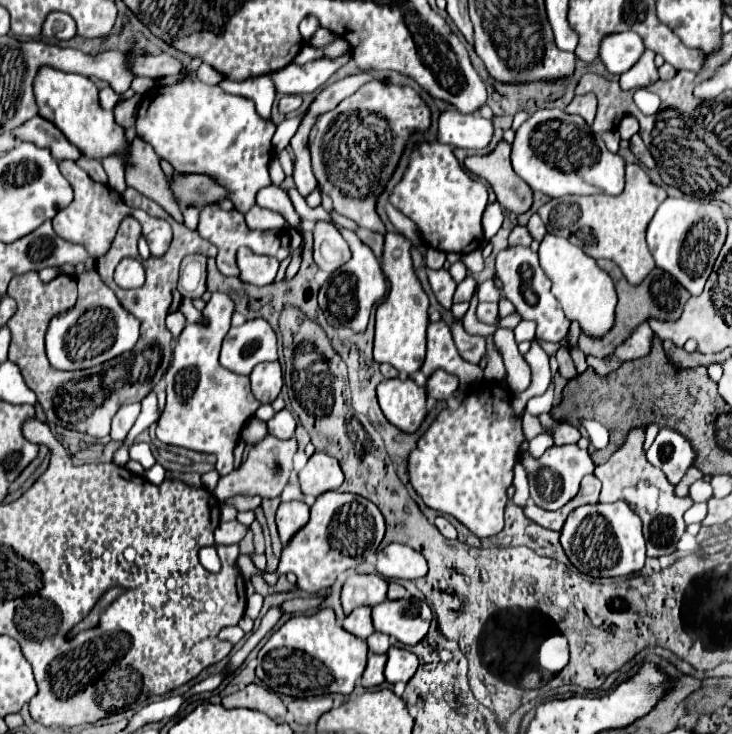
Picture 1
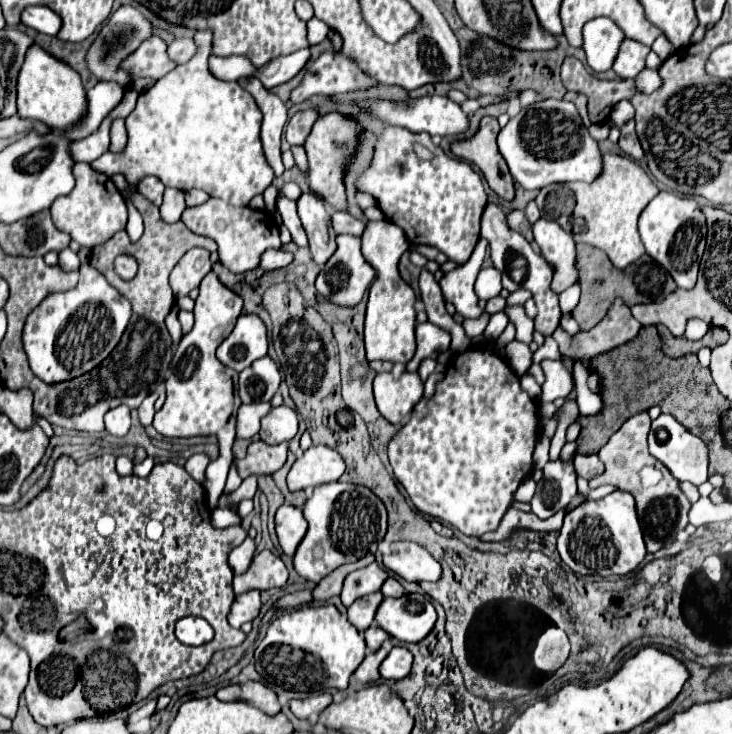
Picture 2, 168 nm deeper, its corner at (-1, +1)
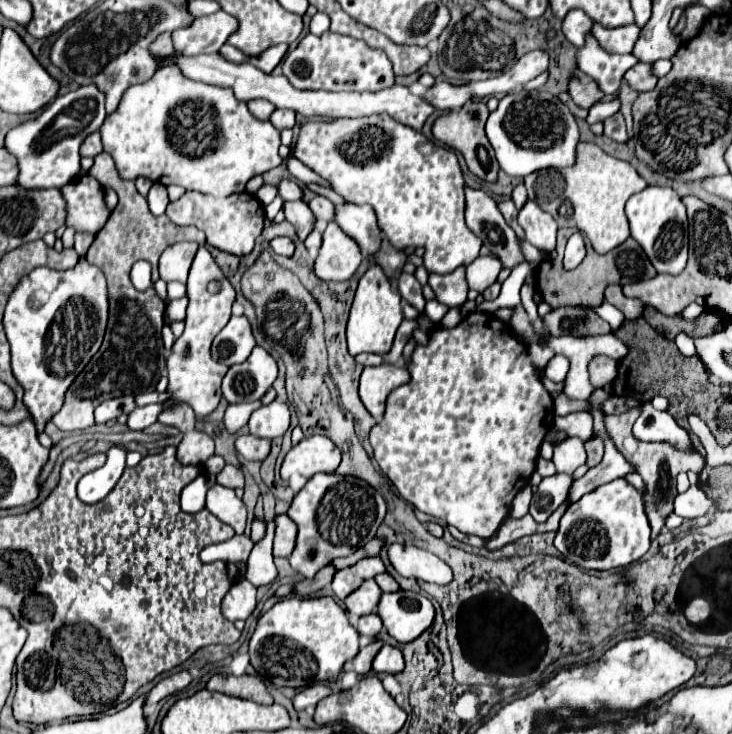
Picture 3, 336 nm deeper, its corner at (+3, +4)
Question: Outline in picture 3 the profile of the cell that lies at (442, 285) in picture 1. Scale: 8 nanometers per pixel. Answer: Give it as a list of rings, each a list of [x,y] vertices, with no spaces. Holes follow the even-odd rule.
[[[402,273],[402,275],[400,275],[398,293],[400,293],[402,299],[406,299],[412,307],[416,307],[420,313],[424,311],[426,299],[424,299],[424,295],[422,295],[422,285],[416,281],[414,275],[410,275],[410,273]]]

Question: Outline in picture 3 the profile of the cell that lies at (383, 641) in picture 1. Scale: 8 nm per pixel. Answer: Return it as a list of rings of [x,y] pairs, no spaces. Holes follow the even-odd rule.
[[[376,613],[364,615],[364,617],[360,617],[360,621],[358,621],[358,633],[360,633],[362,637],[376,639],[376,635],[380,633],[380,629],[382,629],[382,621],[380,621],[380,617],[378,617]]]

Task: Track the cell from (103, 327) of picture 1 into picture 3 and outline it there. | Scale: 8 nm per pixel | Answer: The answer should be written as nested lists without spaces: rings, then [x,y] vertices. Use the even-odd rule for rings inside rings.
[[[79,259],[78,265],[68,271],[54,271],[48,267],[38,267],[28,273],[14,293],[8,299],[4,313],[4,329],[10,341],[12,351],[12,371],[14,377],[24,387],[24,403],[30,409],[32,421],[36,423],[38,433],[44,431],[44,425],[50,417],[62,407],[64,393],[76,375],[86,367],[92,355],[100,349],[108,325],[108,287],[104,273],[90,265],[86,259]]]

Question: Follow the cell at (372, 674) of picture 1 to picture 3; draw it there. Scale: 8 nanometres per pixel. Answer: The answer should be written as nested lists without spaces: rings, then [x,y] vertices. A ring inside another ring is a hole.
[[[380,639],[372,641],[370,645],[362,647],[360,653],[358,653],[358,655],[350,661],[350,665],[346,665],[346,667],[352,669],[352,671],[356,671],[358,675],[368,675],[368,673],[372,671],[372,661],[374,661],[376,653],[380,651],[380,647],[382,647],[382,641],[380,641]]]

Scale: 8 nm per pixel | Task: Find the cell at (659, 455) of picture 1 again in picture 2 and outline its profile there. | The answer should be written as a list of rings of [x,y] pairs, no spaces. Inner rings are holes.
[[[660,414],[656,420],[652,420],[652,430],[648,434],[648,446],[650,454],[654,458],[660,458],[664,466],[680,480],[680,482],[692,482],[692,484],[702,484],[708,478],[708,448],[702,442],[702,438],[694,436],[688,432],[674,416],[670,414]]]

